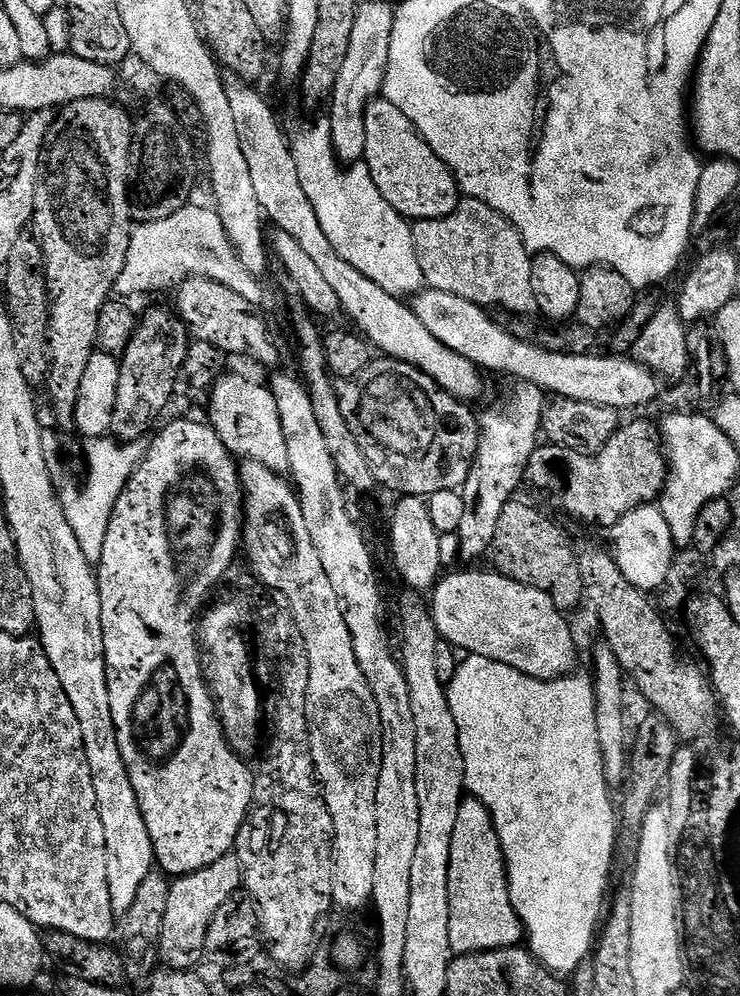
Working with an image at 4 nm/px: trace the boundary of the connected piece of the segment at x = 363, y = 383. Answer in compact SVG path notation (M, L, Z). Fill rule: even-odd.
M391 358L373 359L362 375L341 383L338 391L342 416L346 418L354 438L358 438L358 446L362 446L362 454L366 454L381 489L389 488L400 496L427 498L442 490L455 492L464 487L476 463L481 425L467 403L454 399L449 392L443 392L422 370Z

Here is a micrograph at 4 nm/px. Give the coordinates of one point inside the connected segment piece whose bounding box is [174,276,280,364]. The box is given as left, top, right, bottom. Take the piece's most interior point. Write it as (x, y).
(213, 314)

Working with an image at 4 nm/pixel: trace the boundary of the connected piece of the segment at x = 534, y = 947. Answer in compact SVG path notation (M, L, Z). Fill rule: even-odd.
M465 655L459 661L452 683L447 685L450 714L458 726L458 742L462 746L464 759L464 787L467 795L481 800L491 814L498 838L502 842L504 861L508 867L508 889L514 910L524 924L526 944L533 956L552 974L571 974L579 964L589 959L598 936L598 925L602 920L600 903L608 888L608 875L612 872L612 855L616 852L618 837L618 812L614 807L611 791L603 776L603 758L599 752L598 734L595 732L595 691L592 689L591 675L576 676L569 674L559 680L535 680L502 662L490 658Z

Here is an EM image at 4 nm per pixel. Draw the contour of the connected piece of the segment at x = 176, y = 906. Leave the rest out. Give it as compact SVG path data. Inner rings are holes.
M229 854L218 858L210 866L206 866L197 872L191 872L188 876L178 876L172 880L170 886L170 899L166 902L166 919L162 921L162 938L160 939L161 961L171 971L187 972L195 969L199 960L205 959L204 947L206 946L206 934L210 930L210 922L214 922L214 914L218 914L220 907L237 895L236 891L241 891L244 871L240 865L240 859L234 854Z

